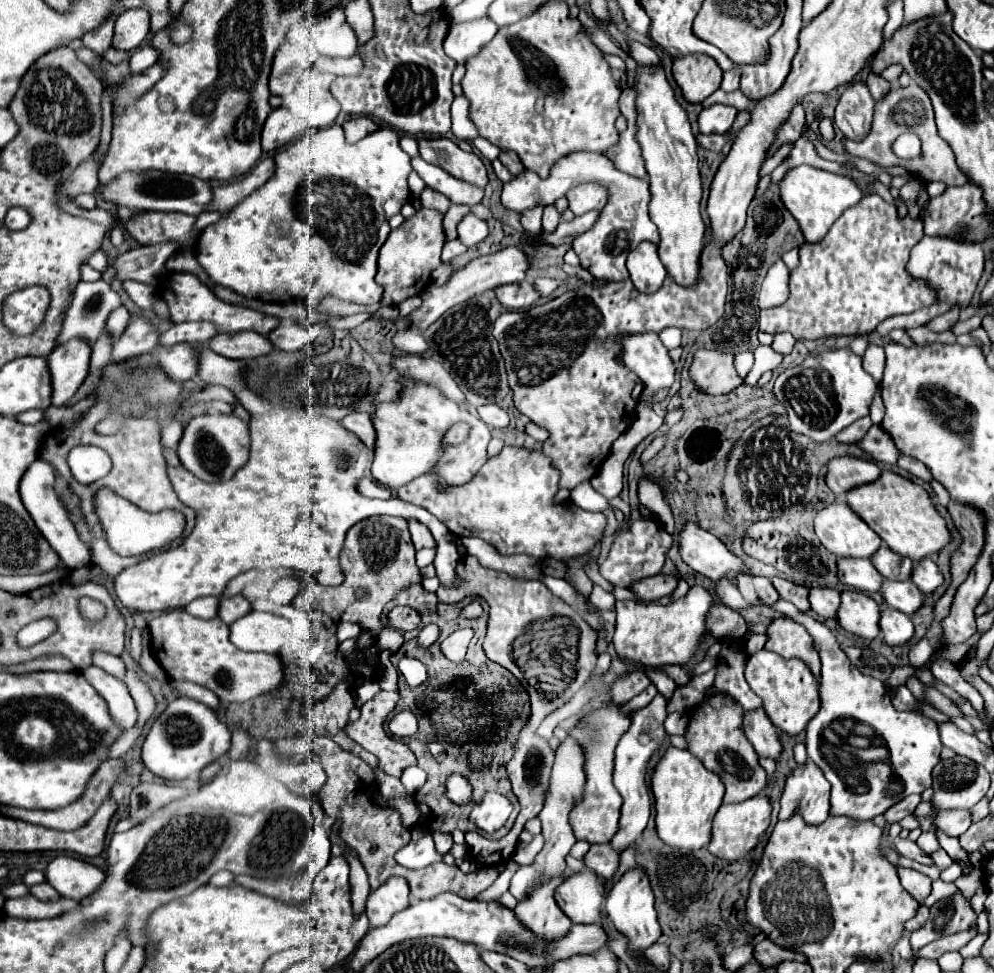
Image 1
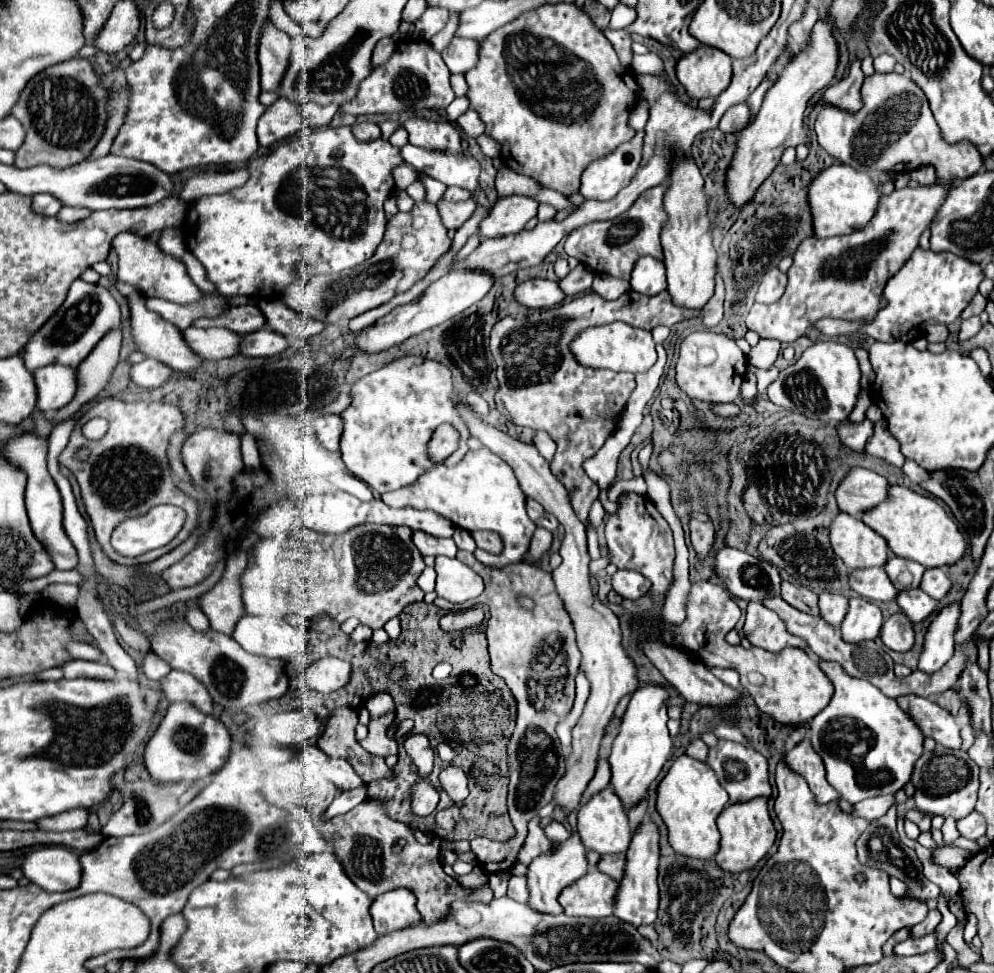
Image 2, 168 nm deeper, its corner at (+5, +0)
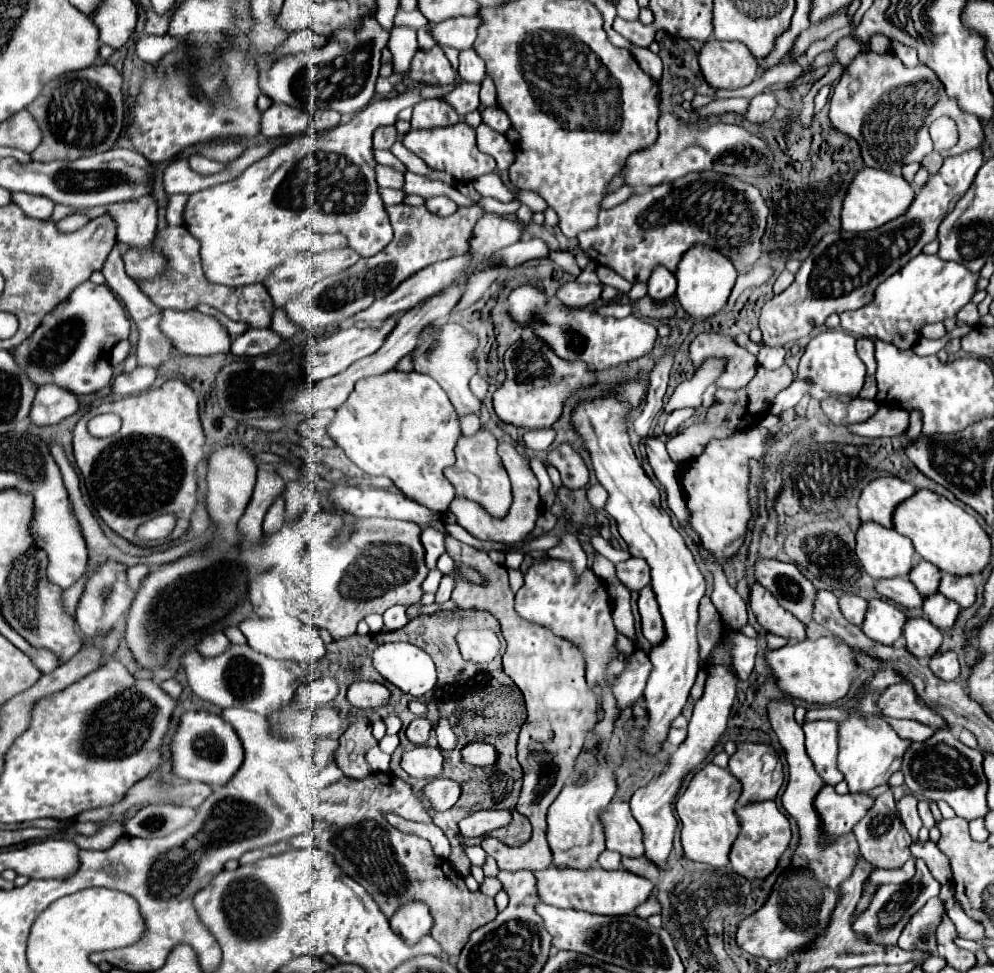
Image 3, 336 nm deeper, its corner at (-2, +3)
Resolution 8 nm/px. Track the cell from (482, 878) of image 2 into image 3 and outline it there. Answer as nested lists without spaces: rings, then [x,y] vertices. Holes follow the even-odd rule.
[[[485,877],[479,890],[484,894],[496,896],[502,888],[502,884],[497,878]]]

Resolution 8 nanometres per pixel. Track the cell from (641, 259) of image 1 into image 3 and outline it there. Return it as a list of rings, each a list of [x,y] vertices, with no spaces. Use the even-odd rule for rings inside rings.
[[[657,266],[649,278],[649,296],[657,302],[669,298],[675,294],[675,288],[677,288],[677,282],[675,282],[675,276],[663,268],[663,266]]]

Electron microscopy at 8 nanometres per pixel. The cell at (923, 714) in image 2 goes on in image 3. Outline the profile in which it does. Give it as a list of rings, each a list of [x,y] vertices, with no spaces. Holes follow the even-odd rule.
[[[899,682],[893,686],[887,686],[881,696],[877,698],[877,708],[885,716],[893,718],[909,718],[917,720],[921,724],[927,724],[931,728],[945,728],[947,724],[933,712],[931,708],[925,708],[913,692],[913,686],[909,682]]]

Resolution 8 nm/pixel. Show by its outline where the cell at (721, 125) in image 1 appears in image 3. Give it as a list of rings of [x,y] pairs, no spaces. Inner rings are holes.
[[[757,94],[755,98],[751,98],[751,104],[749,104],[749,110],[745,112],[745,118],[749,122],[769,122],[775,114],[775,108],[777,108],[777,98],[775,94]]]

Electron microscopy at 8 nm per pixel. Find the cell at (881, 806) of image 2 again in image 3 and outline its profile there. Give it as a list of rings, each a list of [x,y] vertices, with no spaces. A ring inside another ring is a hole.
[[[823,786],[815,796],[815,808],[823,820],[825,842],[837,840],[839,836],[851,832],[851,828],[865,816],[875,798],[861,794],[837,794],[833,786]]]

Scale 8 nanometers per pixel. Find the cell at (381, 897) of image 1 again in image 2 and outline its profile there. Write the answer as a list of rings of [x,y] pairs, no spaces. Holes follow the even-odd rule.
[[[394,889],[374,899],[370,915],[374,919],[374,929],[378,935],[386,935],[420,921],[420,915],[416,911],[416,897],[406,889]]]

